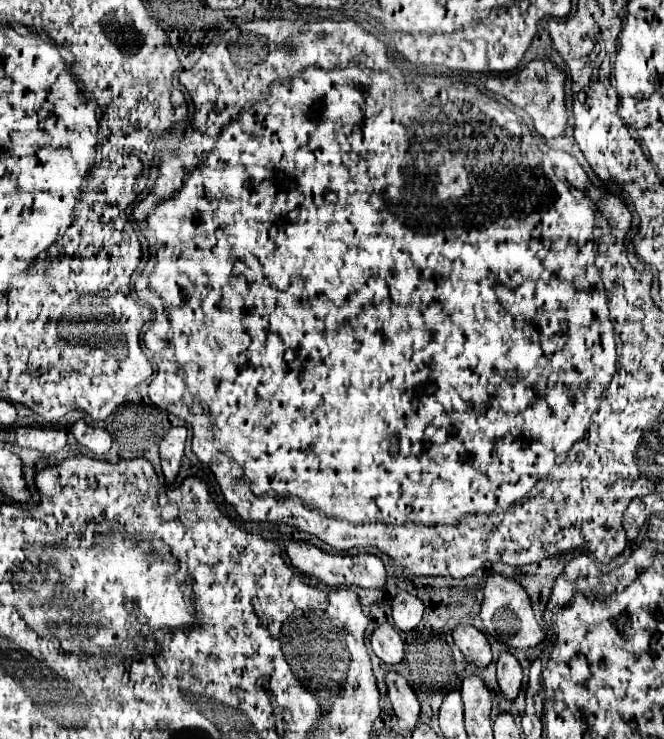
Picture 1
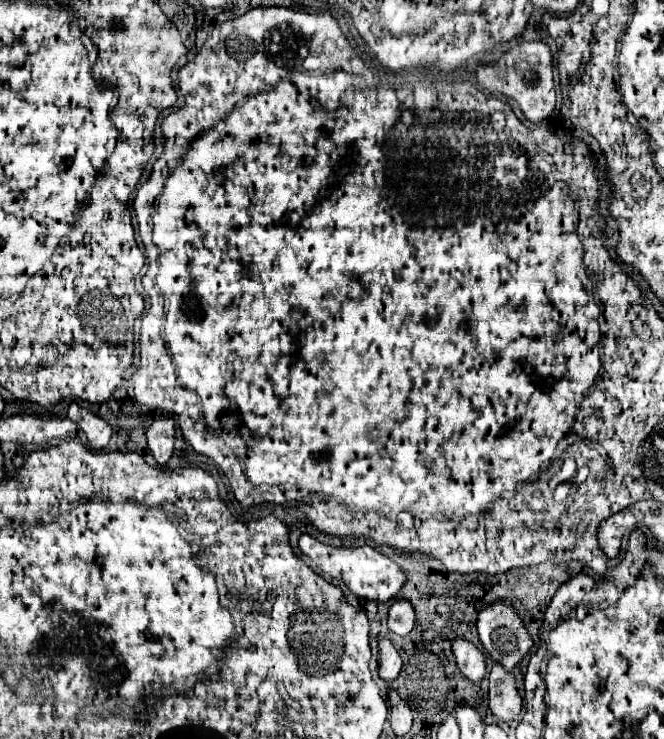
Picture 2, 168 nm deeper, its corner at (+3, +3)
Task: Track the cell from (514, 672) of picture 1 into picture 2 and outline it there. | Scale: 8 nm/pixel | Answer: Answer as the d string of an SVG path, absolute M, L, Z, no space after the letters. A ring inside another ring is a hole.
M495 664L489 674L489 710L503 722L511 722L523 708L513 674L507 674L501 664Z

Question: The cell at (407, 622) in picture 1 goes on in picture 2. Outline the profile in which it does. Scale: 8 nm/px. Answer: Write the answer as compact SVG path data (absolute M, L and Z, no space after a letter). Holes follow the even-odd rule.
M395 600L389 608L389 620L387 626L397 636L407 636L413 630L415 624L415 612L409 600Z

